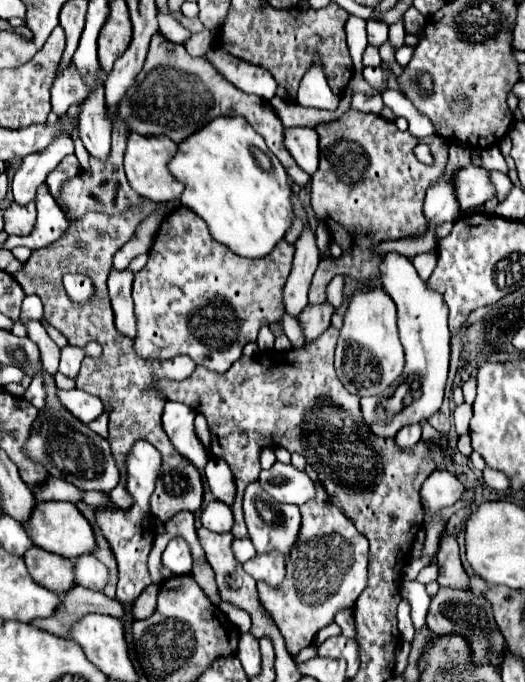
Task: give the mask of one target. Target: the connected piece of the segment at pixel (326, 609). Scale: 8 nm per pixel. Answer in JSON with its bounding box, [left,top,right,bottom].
[257,480,367,654]

